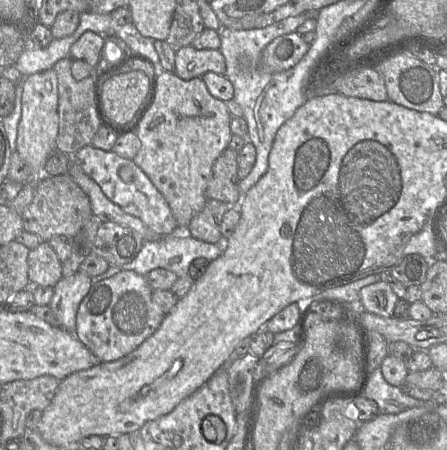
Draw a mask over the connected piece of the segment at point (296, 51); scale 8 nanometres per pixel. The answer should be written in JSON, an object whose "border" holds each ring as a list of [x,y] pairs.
{"border":[[[292,32],[275,38],[263,51],[263,63],[272,72],[282,72],[295,66],[309,50],[300,34]]]}

